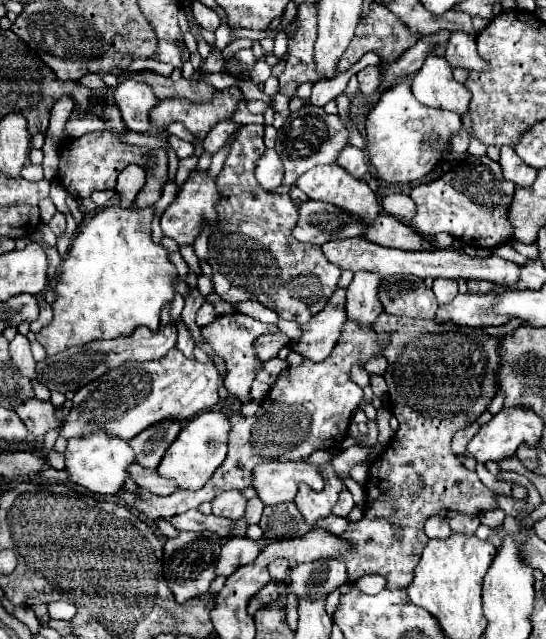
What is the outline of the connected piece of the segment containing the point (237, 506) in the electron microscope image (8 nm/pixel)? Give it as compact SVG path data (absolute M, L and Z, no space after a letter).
M228 489L212 499L212 513L220 515L220 517L228 517L234 521L234 519L244 517L246 503L248 501L240 489Z

